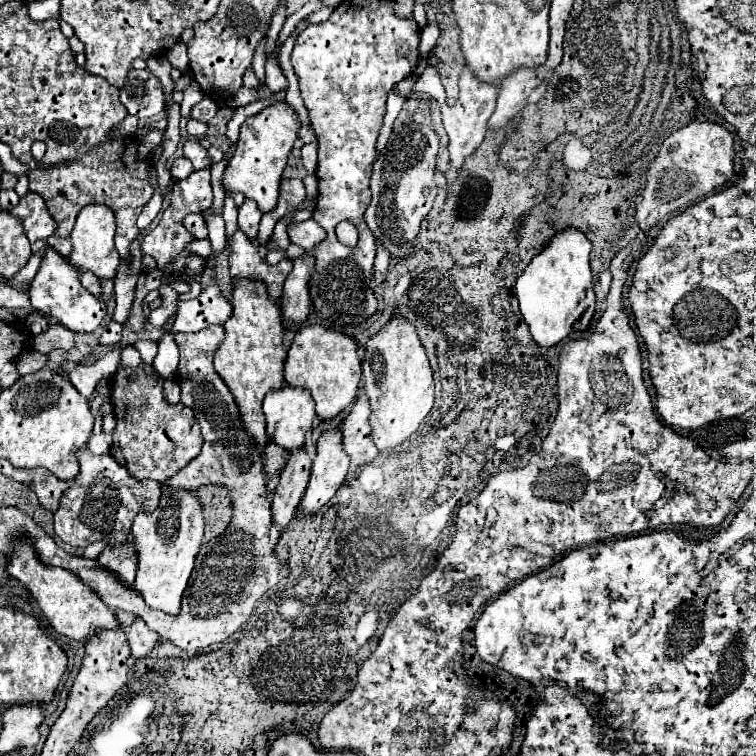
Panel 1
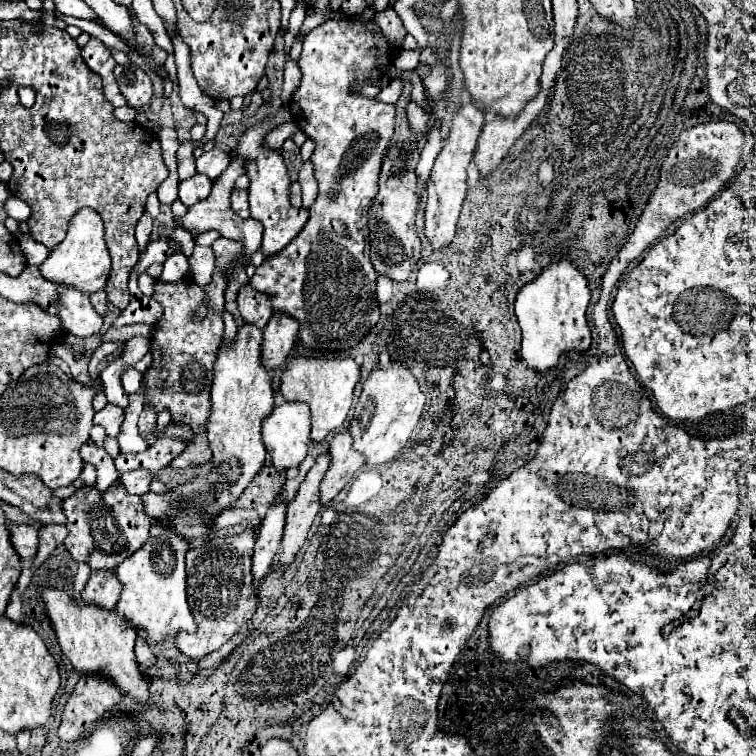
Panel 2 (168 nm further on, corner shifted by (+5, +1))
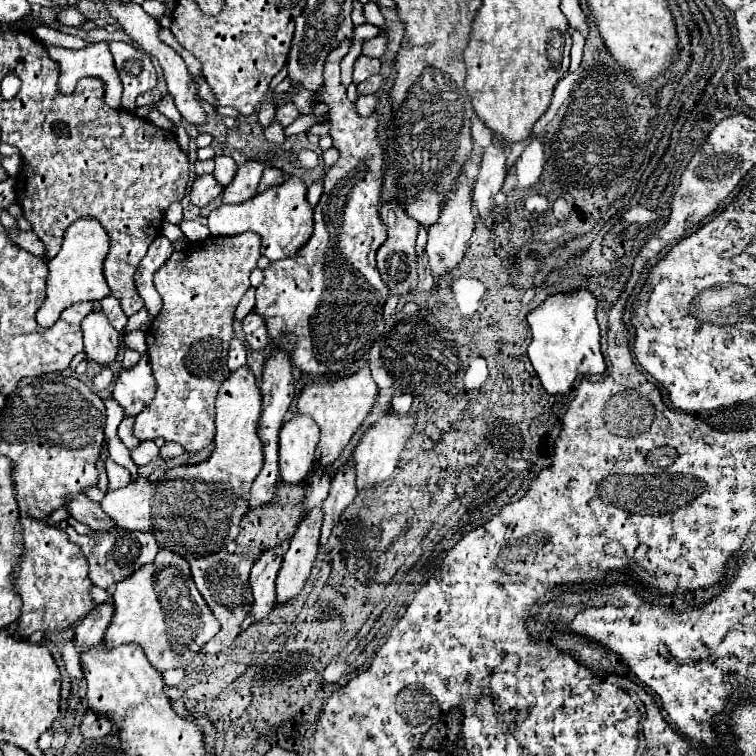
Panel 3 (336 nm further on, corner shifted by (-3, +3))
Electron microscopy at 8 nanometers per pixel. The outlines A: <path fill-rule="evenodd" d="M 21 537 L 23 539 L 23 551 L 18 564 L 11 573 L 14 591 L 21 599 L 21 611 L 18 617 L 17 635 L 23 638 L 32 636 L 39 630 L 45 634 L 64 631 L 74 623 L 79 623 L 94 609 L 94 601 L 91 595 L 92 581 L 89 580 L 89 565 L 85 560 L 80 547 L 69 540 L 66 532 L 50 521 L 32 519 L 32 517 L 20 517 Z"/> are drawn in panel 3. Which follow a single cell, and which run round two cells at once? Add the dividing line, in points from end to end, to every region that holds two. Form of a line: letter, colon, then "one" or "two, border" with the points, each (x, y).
A: one

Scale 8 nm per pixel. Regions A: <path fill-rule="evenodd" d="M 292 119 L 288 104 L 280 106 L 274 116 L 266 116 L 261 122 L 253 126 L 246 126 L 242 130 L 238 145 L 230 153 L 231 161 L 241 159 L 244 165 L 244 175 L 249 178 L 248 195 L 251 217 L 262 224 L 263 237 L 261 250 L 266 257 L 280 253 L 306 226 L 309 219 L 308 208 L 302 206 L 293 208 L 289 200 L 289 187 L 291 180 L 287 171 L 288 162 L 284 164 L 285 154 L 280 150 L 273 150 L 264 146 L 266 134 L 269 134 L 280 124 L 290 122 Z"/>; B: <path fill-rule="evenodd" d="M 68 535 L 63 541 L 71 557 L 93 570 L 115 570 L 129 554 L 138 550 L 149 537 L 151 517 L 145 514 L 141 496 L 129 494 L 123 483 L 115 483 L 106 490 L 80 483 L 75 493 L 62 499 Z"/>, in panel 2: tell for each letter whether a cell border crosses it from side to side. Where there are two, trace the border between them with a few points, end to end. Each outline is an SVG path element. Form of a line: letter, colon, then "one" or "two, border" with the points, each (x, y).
A: one
B: one

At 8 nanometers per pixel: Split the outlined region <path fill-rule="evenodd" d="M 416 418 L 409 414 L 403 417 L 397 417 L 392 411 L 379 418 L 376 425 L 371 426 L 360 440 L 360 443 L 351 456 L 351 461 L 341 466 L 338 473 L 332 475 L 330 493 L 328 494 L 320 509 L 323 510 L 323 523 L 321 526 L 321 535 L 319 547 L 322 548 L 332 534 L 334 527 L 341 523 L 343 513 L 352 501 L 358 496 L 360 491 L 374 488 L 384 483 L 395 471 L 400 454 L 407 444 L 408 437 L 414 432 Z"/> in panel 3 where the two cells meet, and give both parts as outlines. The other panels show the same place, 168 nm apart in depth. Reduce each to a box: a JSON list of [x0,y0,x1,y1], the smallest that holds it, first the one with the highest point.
[[351,411,416,491],[319,461,358,548]]

